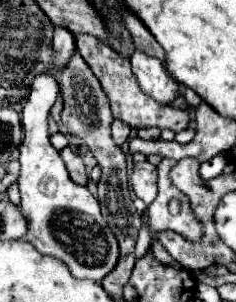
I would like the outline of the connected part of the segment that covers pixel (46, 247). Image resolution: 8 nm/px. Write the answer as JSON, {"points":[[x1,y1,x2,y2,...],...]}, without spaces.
{"points":[[45,72,33,80,31,92,21,112,21,126,25,138,19,146,19,190,21,212,29,224,25,240,31,242,41,254,49,254,63,260,75,278,91,278,95,282,101,282,101,278,115,268,119,246,113,238,111,228,101,216,97,198,89,192,87,186,75,184,71,180,59,152,49,142,47,116,59,94,59,86,53,74,55,72]]}

